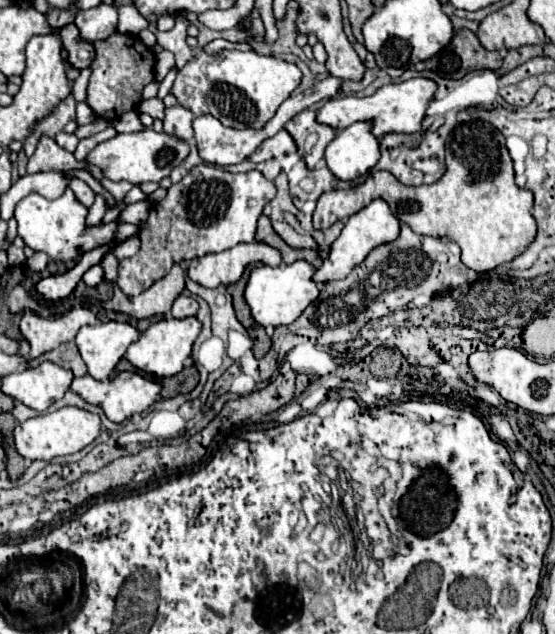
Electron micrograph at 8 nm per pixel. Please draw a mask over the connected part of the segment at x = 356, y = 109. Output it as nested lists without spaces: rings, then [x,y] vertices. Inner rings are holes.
[[[410,78],[400,84],[382,86],[376,94],[358,98],[358,96],[344,96],[344,98],[330,98],[316,114],[316,122],[332,126],[334,130],[344,130],[354,122],[370,122],[372,134],[382,138],[386,134],[416,134],[422,126],[424,112],[436,92],[436,84],[426,78]]]

